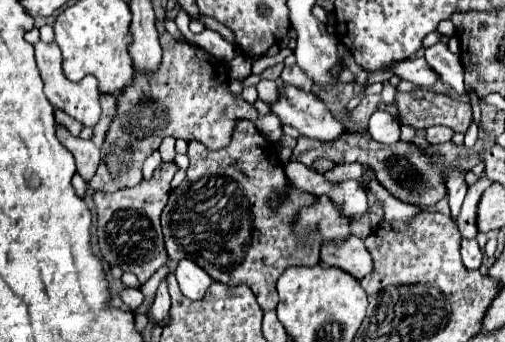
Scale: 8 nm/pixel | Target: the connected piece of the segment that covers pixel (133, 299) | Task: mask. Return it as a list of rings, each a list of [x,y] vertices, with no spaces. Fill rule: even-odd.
[[[128,288],[128,290],[124,290],[120,296],[122,296],[124,304],[126,304],[130,310],[136,310],[136,308],[140,308],[140,306],[142,306],[142,302],[144,302],[144,294],[142,294],[140,290],[134,290],[134,288]]]

